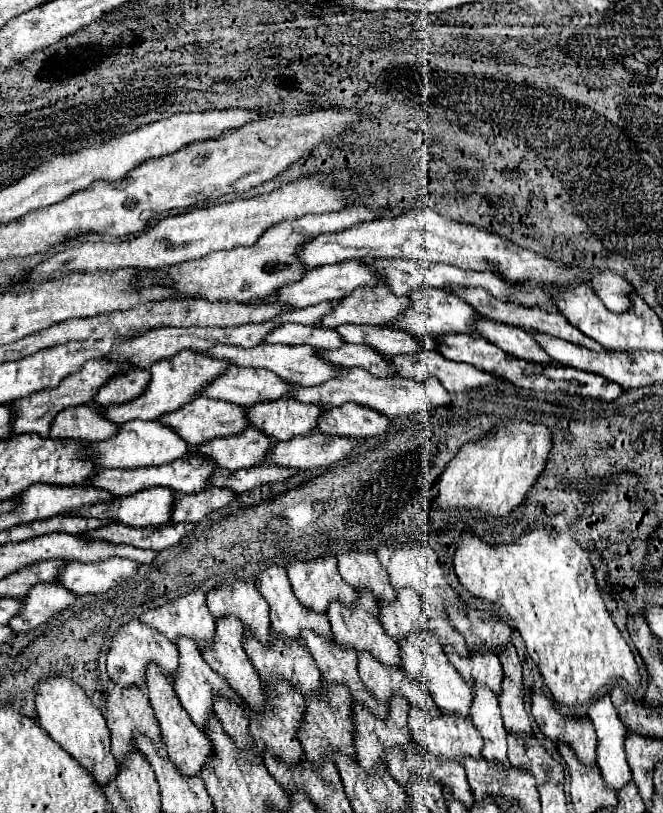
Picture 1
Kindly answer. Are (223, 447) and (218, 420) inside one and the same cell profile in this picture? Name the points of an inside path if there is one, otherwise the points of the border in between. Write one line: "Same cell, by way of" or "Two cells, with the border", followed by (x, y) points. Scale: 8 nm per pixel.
Two cells, with the border (195, 450), (198, 446), (206, 445), (215, 439), (237, 436), (251, 425)

